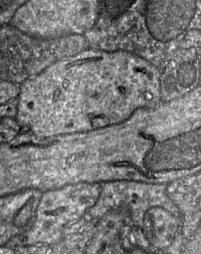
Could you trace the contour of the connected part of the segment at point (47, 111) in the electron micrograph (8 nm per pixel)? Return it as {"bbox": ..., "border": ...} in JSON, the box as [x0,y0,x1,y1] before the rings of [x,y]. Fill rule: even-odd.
{"bbox":[16,48,161,138],"border":[[[87,48],[75,56],[58,60],[20,85],[16,120],[27,125],[38,138],[88,132],[126,121],[138,108],[152,108],[161,102],[160,71],[147,60],[125,50]]]}

